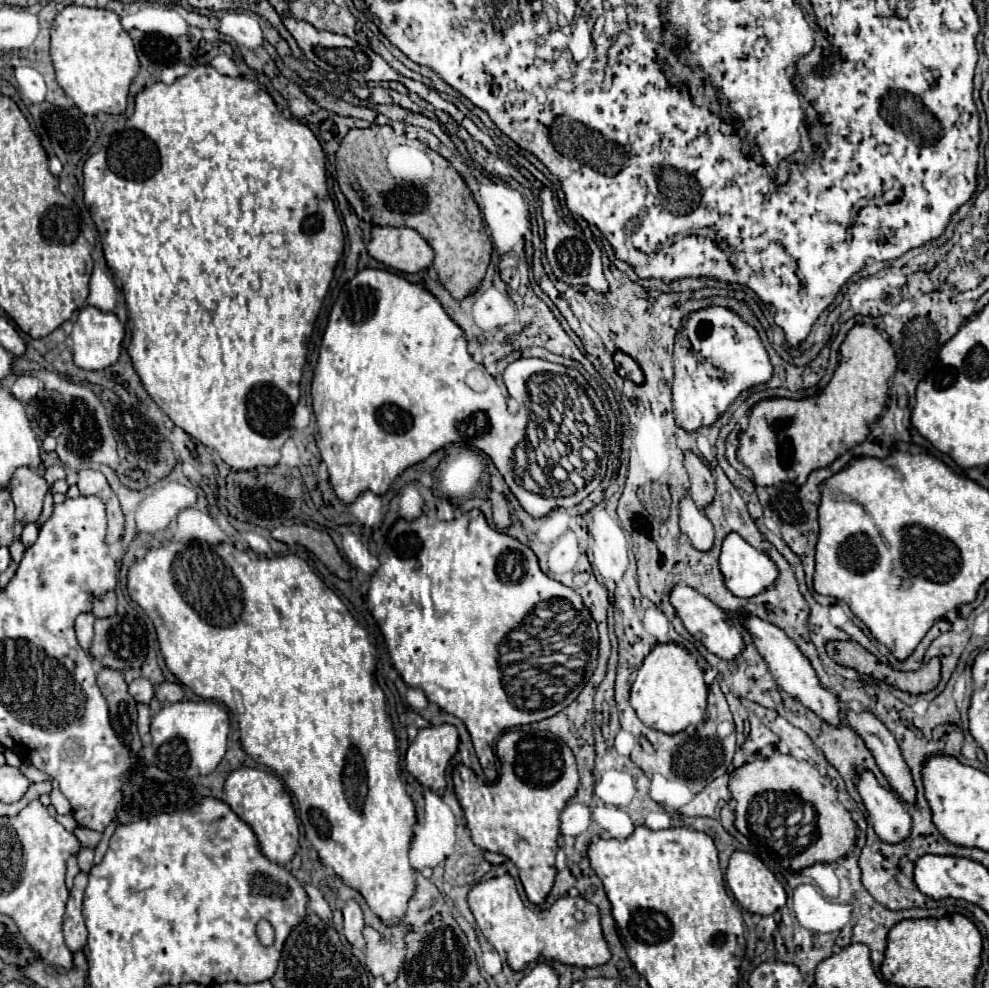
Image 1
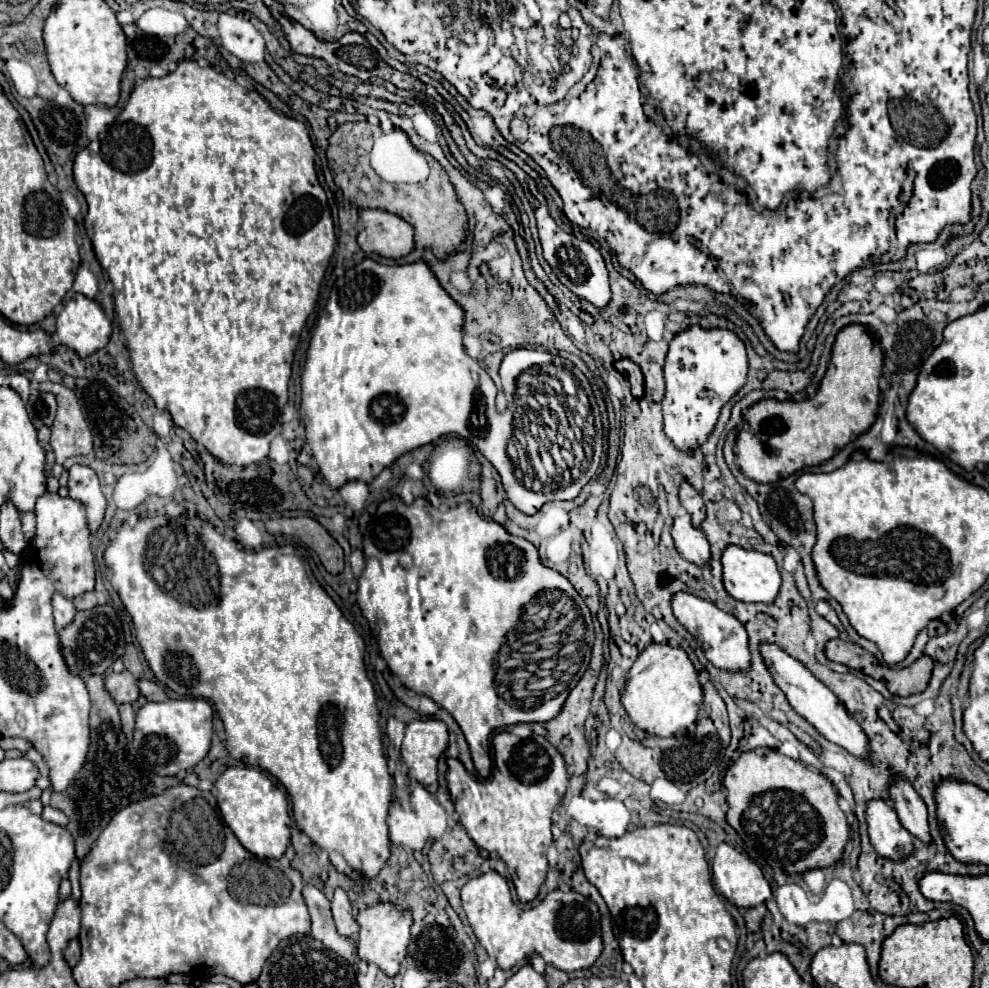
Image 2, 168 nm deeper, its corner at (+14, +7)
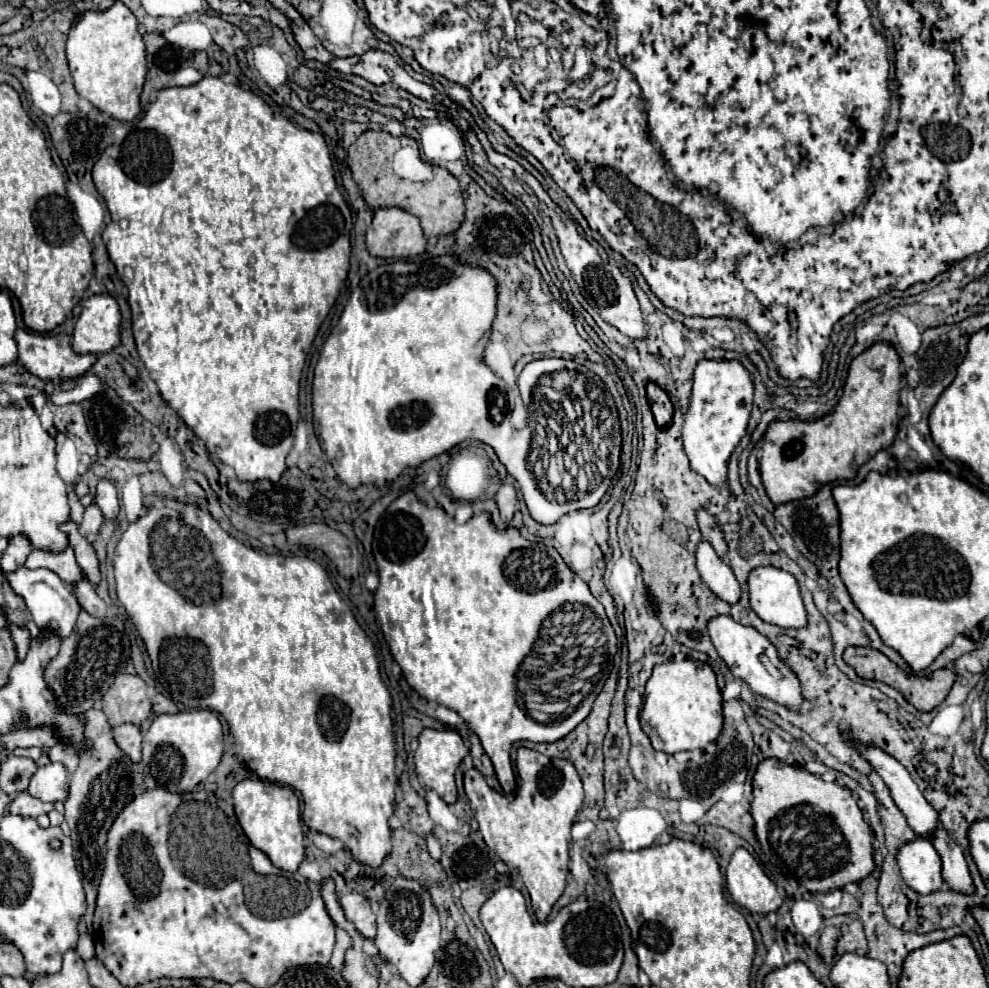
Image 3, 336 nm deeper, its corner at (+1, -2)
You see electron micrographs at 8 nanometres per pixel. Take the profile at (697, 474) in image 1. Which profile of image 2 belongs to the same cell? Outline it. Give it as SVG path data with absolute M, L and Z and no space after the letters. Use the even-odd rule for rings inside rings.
M684 482L680 486L680 504L688 510L688 514L692 516L692 524L696 524L696 528L700 528L704 516L706 516L706 510L704 510L704 502L702 502L702 496L700 492L696 492L688 482Z

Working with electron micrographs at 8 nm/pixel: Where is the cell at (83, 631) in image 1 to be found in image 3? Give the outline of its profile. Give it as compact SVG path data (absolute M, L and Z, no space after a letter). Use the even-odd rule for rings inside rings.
M21 567L13 573L5 573L5 579L11 585L13 593L25 601L25 607L27 607L31 619L39 627L49 627L49 629L53 627L61 637L69 637L73 633L81 607L77 605L77 599L69 593L69 587L53 571Z

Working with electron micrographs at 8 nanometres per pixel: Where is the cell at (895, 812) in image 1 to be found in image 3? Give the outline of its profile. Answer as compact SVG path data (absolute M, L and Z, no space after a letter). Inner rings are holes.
M925 837L905 841L897 849L901 879L917 893L933 893L943 887L941 859Z

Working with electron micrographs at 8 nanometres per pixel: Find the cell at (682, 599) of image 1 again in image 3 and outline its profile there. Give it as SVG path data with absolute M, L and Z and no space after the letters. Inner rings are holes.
M719 615L719 617L713 617L709 619L707 623L707 631L709 631L709 637L719 653L719 657L727 663L729 671L743 679L753 693L757 695L763 695L775 703L781 703L781 705L787 705L791 709L799 709L803 699L801 699L801 689L799 689L799 681L797 677L791 673L791 669L779 659L777 655L777 649L773 647L773 643L761 635L757 629L753 627L745 627L737 621L733 621L731 617L727 615Z

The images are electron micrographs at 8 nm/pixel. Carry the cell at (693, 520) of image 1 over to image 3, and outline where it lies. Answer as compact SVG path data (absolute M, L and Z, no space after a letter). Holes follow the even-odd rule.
M701 541L697 545L695 559L697 559L699 575L709 585L709 589L723 601L737 603L739 601L739 583L737 583L731 567L713 551L713 547L707 541Z

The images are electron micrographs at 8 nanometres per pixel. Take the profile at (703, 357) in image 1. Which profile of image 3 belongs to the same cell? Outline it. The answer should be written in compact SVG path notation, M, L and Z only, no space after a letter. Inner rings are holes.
M701 359L695 367L693 375L693 391L691 391L691 401L689 409L685 413L685 423L683 423L683 449L685 455L691 461L691 469L703 475L709 483L713 485L723 485L727 481L727 459L733 453L735 445L741 441L747 429L747 421L751 415L753 407L753 377L751 373L739 363L739 361L725 361L725 359Z

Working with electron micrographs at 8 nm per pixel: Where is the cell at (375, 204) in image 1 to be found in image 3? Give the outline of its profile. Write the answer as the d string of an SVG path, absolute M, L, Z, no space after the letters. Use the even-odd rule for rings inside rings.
M367 129L361 133L361 137L349 147L347 153L347 165L353 173L355 183L359 185L361 197L371 209L385 209L385 207L399 207L415 217L419 217L421 227L425 231L425 237L439 237L439 235L449 235L459 229L459 225L465 219L465 205L463 205L463 195L459 181L441 167L435 167L435 177L433 181L427 183L413 183L399 179L393 173L391 159L393 153L401 147L399 139L385 131L371 131Z

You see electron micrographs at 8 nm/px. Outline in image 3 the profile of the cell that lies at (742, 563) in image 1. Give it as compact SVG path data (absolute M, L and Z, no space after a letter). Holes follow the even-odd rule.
M757 567L749 573L747 585L749 585L751 609L763 621L779 625L779 627L803 627L807 623L807 613L799 595L797 579L789 571L783 571L777 567Z

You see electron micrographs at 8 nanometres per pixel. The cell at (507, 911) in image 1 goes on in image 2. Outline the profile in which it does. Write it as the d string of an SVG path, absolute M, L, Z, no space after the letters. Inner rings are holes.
M492 870L464 884L462 906L478 942L502 970L512 970L518 962L538 954L546 964L574 972L592 968L604 950L598 906L578 892L554 890L536 908L523 910L514 906L508 882Z

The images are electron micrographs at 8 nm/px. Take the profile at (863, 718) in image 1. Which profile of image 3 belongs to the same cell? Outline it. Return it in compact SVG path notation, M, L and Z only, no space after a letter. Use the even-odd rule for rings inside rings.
M937 825L937 829L933 831L931 837L933 847L937 849L941 863L943 863L943 879L951 889L957 889L961 893L971 893L973 891L973 883L971 883L971 875L963 857L963 851L959 849L959 845L949 837L949 833Z

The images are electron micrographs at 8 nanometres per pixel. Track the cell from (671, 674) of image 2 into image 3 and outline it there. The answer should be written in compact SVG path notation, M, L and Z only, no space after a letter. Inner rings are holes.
M669 659L667 663L653 667L653 673L645 685L643 709L639 713L641 729L649 735L652 746L665 753L703 749L707 743L715 741L721 731L722 703L715 673L707 663L695 659Z

